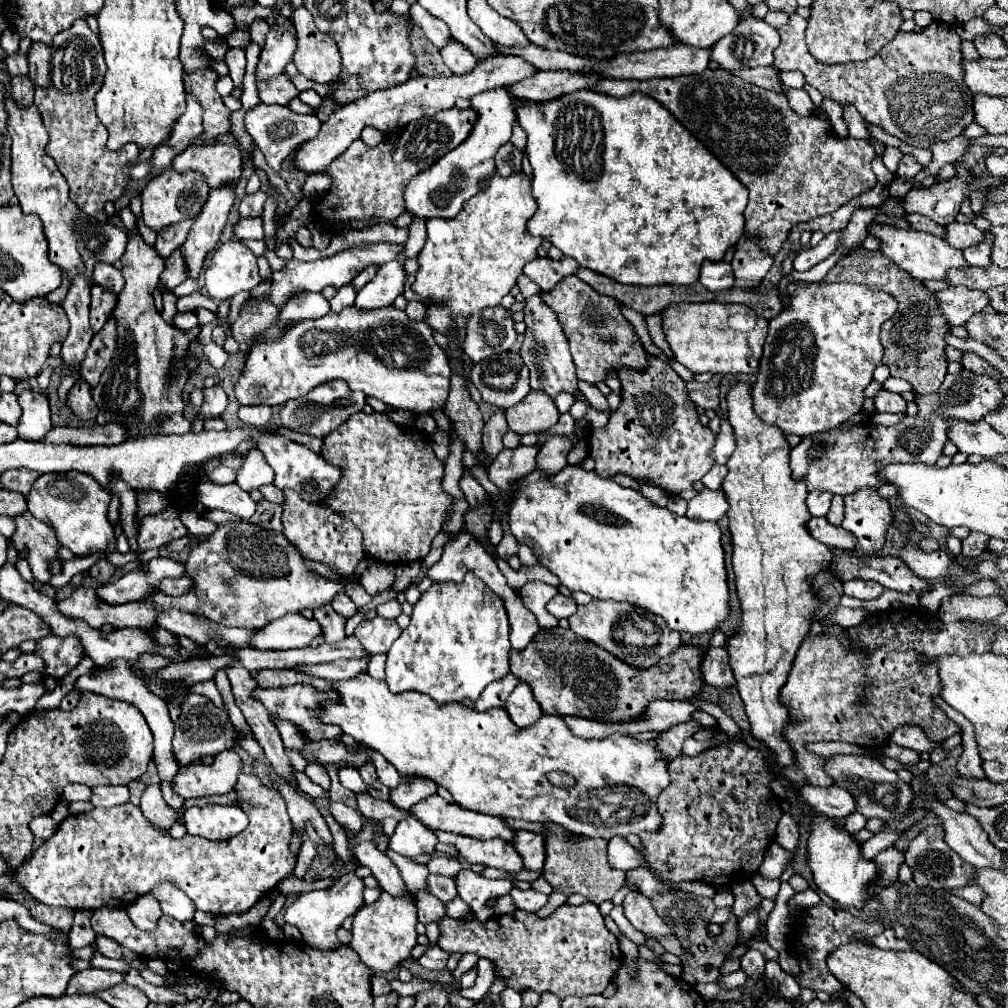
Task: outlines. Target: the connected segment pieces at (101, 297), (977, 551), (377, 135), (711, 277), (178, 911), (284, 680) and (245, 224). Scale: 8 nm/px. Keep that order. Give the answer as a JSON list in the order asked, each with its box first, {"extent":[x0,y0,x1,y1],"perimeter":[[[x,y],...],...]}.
[{"extent":[90,285,116,333],"perimeter":[[[92,285],[92,303],[90,303],[90,327],[98,333],[104,323],[110,319],[110,311],[116,307],[116,293],[102,285]]]},{"extent":[962,533,988,557],"perimeter":[[[970,533],[964,541],[962,541],[962,555],[966,557],[978,557],[984,553],[988,545],[988,537],[980,535],[980,533]]]},{"extent":[360,127,384,147],"perimeter":[[[366,127],[364,131],[362,131],[362,137],[360,137],[368,147],[376,147],[378,143],[382,143],[384,141],[384,133],[382,131],[378,131],[378,129],[374,129],[374,127]]]},{"extent":[700,261,734,291],"perimeter":[[[718,261],[718,263],[702,263],[700,271],[700,283],[708,291],[724,291],[734,285],[734,275],[732,275],[732,265]]]},{"extent":[150,883,194,923],"perimeter":[[[158,883],[158,887],[154,887],[150,895],[154,895],[160,901],[162,913],[178,919],[180,923],[194,917],[194,903],[184,891],[178,891],[174,883]]]},{"extent":[254,669,306,687],"perimeter":[[[264,669],[254,675],[258,685],[262,687],[278,687],[278,685],[292,685],[292,683],[306,683],[306,675],[298,671],[276,671],[276,669]]]},{"extent":[234,217,264,239],"perimeter":[[[252,217],[252,219],[240,219],[234,225],[234,235],[238,239],[264,239],[264,223],[262,217]]]}]

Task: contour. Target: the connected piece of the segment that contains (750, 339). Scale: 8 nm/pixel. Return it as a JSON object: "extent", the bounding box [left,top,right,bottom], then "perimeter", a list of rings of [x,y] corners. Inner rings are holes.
{"extent":[660,303,768,373],"perimeter":[[[672,303],[660,311],[666,341],[680,361],[692,373],[756,373],[762,357],[762,345],[768,321],[758,317],[746,305],[728,303]]]}

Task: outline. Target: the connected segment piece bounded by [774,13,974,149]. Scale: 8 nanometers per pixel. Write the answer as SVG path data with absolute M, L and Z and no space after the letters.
M794 13L790 15L788 23L778 29L780 45L774 51L774 67L780 71L800 71L806 77L806 83L816 87L826 99L832 99L842 107L854 105L868 123L882 127L886 133L900 139L902 143L930 149L938 141L950 141L962 135L962 131L974 121L974 109L972 109L974 97L970 95L970 89L962 79L962 51L960 51L962 39L948 23L936 21L926 29L922 29L920 33L900 31L888 45L884 45L876 53L876 57L868 61L850 61L850 63L834 63L834 65L820 63L810 55L804 41L806 25L808 25L806 19Z

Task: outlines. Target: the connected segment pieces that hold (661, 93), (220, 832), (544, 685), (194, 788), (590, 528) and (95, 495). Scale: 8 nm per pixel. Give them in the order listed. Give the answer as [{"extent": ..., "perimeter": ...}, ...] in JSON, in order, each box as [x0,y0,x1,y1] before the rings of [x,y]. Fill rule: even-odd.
[{"extent":[586,69,876,255],"perimeter":[[[706,69],[694,75],[668,77],[668,79],[658,77],[658,79],[646,79],[646,81],[602,79],[600,83],[596,83],[596,87],[586,87],[586,89],[598,91],[610,97],[628,97],[640,91],[656,99],[662,107],[666,107],[676,117],[678,123],[682,123],[688,131],[692,131],[694,137],[702,141],[712,155],[716,153],[718,161],[724,167],[728,167],[742,181],[742,185],[748,187],[750,199],[744,211],[746,235],[760,237],[762,249],[770,255],[776,255],[780,251],[782,243],[788,239],[792,231],[792,225],[806,223],[814,217],[834,213],[846,201],[854,199],[856,195],[876,185],[876,175],[872,173],[872,167],[870,167],[876,153],[868,141],[836,137],[830,133],[832,131],[830,121],[818,119],[814,115],[800,117],[792,111],[784,95],[750,85],[744,79],[724,69]]]},{"extent":[186,805,248,841],"perimeter":[[[206,805],[186,809],[186,831],[208,841],[226,841],[248,827],[248,817],[240,807]]]},{"extent":[510,627,704,723],"perimeter":[[[554,627],[542,629],[534,637],[534,643],[530,643],[522,653],[510,653],[510,673],[530,685],[534,699],[546,715],[624,723],[640,719],[646,707],[656,699],[690,701],[700,697],[704,685],[700,671],[702,655],[704,649],[682,643],[670,659],[640,671],[606,653],[602,647],[578,637],[570,629]]]},{"extent":[174,751,240,799],"perimeter":[[[222,751],[216,755],[212,765],[186,765],[174,775],[174,793],[184,799],[222,795],[234,789],[240,773],[240,757],[232,751]]]},{"extent":[508,465,728,633],"perimeter":[[[566,465],[556,475],[542,477],[542,471],[532,471],[528,477],[516,479],[510,489],[510,501],[508,501],[508,525],[512,535],[520,545],[526,545],[534,551],[540,565],[546,567],[550,573],[554,573],[564,587],[570,591],[584,591],[592,595],[594,599],[614,599],[614,601],[628,601],[636,607],[642,607],[646,611],[652,611],[660,615],[666,625],[680,633],[706,633],[720,629],[720,623],[728,617],[728,585],[726,585],[726,569],[724,569],[724,551],[720,543],[720,529],[716,523],[706,521],[692,521],[688,517],[678,517],[666,507],[652,505],[640,491],[620,487],[614,479],[604,479],[596,475],[594,471],[584,471],[580,465]]]},{"extent":[26,471,114,557],"perimeter":[[[66,471],[58,475],[44,473],[26,495],[28,511],[42,523],[48,523],[54,529],[56,539],[78,557],[88,555],[92,549],[104,551],[108,541],[114,537],[114,527],[106,517],[110,499],[112,495],[106,487],[98,485],[90,475],[80,471]]]}]

